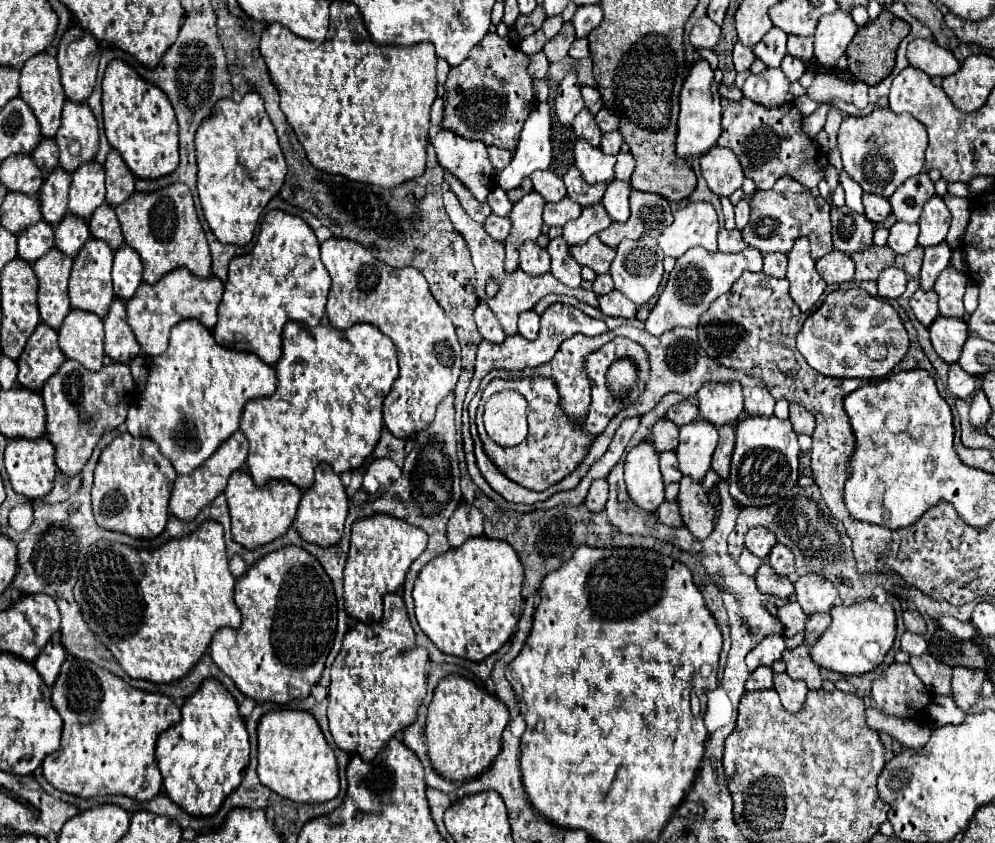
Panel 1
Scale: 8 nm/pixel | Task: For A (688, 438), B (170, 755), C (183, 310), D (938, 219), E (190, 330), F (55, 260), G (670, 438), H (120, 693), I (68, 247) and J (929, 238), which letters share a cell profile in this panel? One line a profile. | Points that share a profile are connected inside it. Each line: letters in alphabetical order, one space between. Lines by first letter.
A
B
C
D J
E
F
G
H
I

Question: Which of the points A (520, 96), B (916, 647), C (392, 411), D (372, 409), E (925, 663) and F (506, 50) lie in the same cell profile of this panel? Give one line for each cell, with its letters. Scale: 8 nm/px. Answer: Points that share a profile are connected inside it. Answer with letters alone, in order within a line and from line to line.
A F
B
C
D
E

